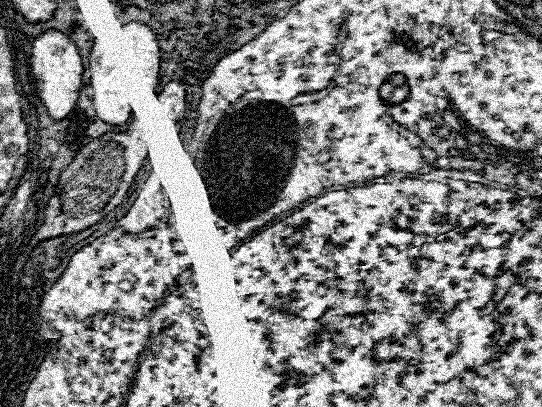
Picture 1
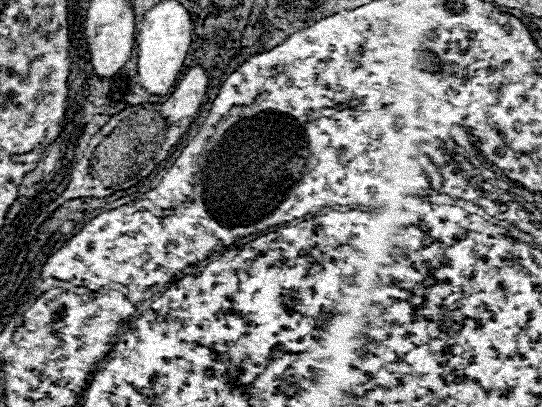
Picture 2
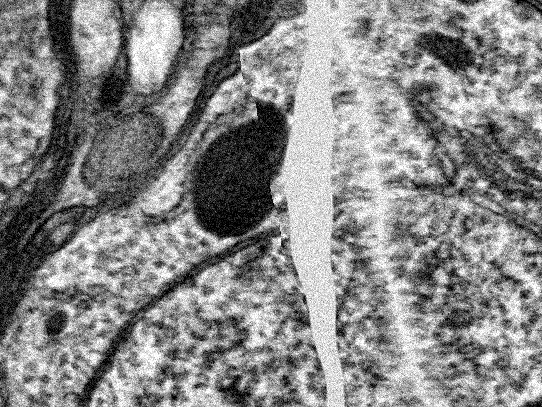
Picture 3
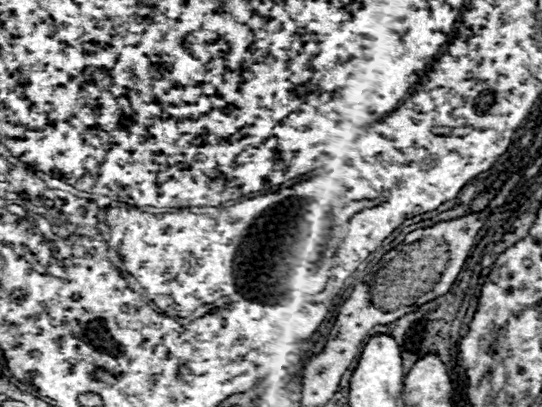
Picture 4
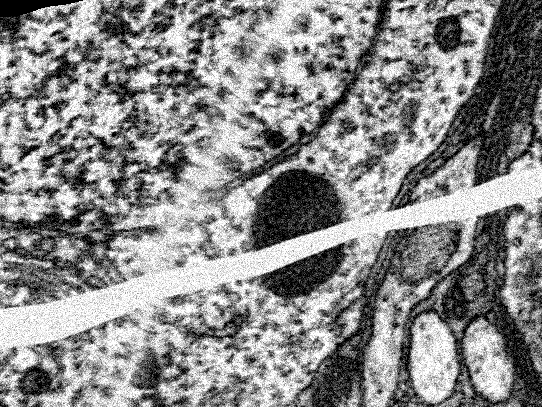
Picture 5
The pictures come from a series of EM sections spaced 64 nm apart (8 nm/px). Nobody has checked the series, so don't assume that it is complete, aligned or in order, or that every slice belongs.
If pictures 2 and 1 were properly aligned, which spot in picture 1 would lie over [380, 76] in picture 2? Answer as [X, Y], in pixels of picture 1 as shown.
[365, 45]

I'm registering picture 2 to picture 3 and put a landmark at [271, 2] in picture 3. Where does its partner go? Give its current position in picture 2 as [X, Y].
[284, 13]

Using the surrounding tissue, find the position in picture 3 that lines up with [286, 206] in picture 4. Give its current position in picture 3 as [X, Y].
[242, 223]

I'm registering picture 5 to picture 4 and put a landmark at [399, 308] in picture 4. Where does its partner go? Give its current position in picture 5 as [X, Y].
[432, 276]

